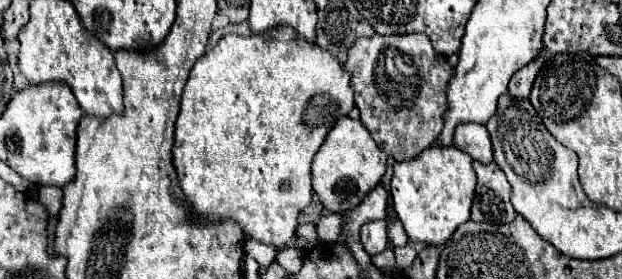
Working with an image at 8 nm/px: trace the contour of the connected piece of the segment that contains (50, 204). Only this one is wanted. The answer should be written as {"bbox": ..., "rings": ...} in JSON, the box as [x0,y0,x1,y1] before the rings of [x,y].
{"bbox":[39,186,63,216],"rings":[[[41,186],[39,188],[39,202],[43,202],[51,216],[57,216],[63,204],[63,190],[59,186]]]}

